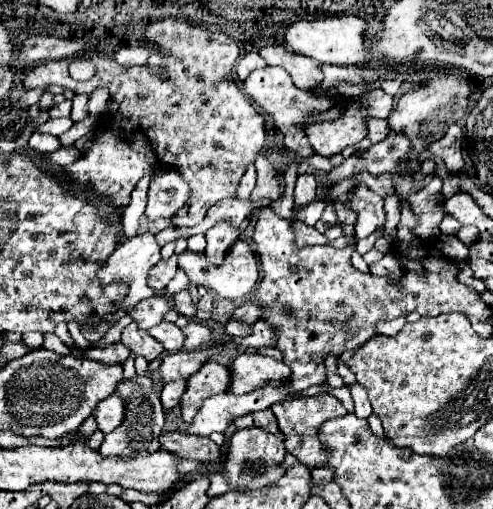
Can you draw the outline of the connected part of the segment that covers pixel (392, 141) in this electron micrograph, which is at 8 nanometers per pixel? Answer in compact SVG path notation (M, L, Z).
M390 133L384 141L366 149L366 153L362 157L350 155L348 159L344 159L344 163L340 167L334 167L328 173L328 183L332 187L334 183L338 183L342 179L348 179L348 177L352 177L360 171L370 171L372 175L380 175L384 171L408 175L406 171L401 170L400 159L410 151L412 151L412 143L406 135Z

